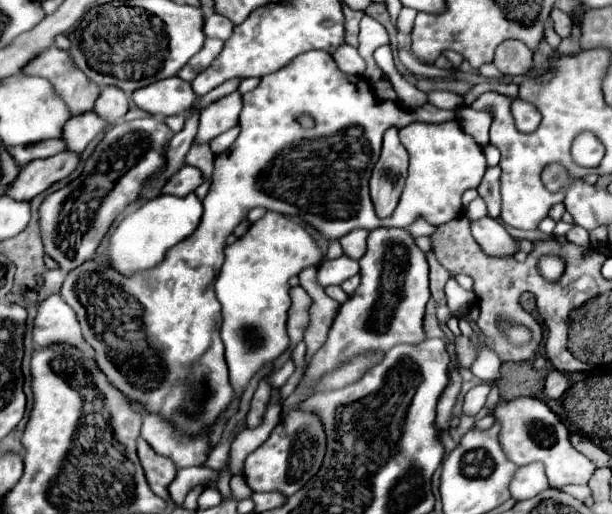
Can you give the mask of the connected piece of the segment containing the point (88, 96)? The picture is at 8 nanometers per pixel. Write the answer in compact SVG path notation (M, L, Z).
M49 47L37 59L27 63L23 73L49 79L51 85L55 87L55 91L69 105L73 115L91 111L95 105L95 99L99 95L99 87L95 83L91 83L83 75L83 71L79 71L79 67L75 67L69 53L65 53L57 47Z

